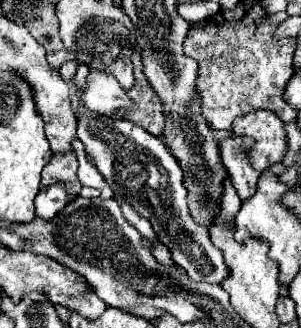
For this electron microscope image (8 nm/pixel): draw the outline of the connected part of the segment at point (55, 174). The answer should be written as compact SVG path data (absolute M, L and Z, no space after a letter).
M72 153L54 155L52 161L42 171L42 183L50 185L50 183L60 181L60 183L68 185L68 189L72 189L72 195L76 195L76 193L80 193L80 187L82 187L76 177L76 169L78 169L76 155L72 155Z

